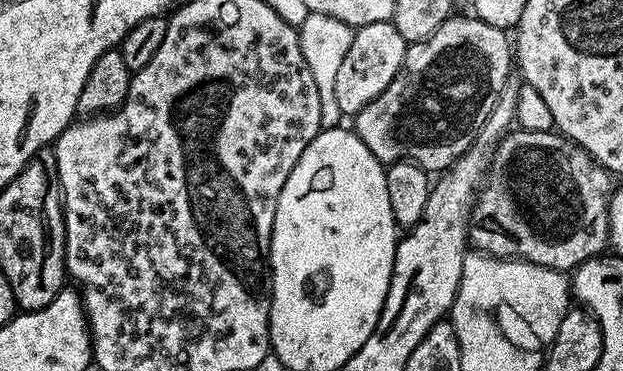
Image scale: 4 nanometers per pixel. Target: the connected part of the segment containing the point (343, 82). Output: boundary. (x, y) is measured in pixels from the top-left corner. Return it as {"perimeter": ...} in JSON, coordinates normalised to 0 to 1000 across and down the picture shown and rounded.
{"perimeter":[[[628,57],[594,62],[570,81],[562,132],[538,205],[536,248],[547,307],[570,310],[587,288],[587,278],[607,267],[607,256],[626,235],[626,224],[642,199],[657,119],[657,111],[645,105],[639,73]]]}

